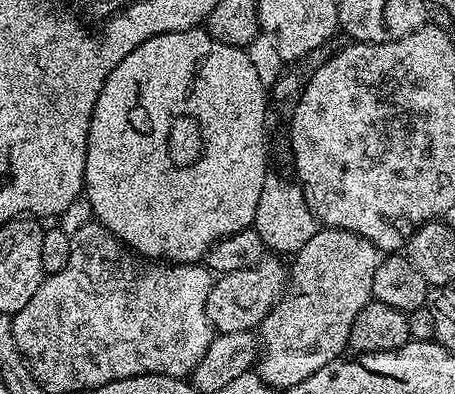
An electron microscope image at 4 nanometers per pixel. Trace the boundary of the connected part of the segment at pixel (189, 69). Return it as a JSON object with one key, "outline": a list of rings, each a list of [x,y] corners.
{"outline":[[[195,28],[193,30],[181,30],[180,32],[161,34],[152,40],[148,40],[144,44],[140,44],[140,48],[128,52],[128,56],[124,56],[124,60],[120,60],[120,64],[116,64],[116,68],[112,68],[112,72],[108,76],[104,88],[100,88],[100,96],[96,100],[96,108],[92,108],[92,120],[90,121],[90,127],[88,128],[88,148],[86,149],[86,181],[84,183],[84,197],[90,204],[93,217],[104,228],[108,228],[108,232],[115,234],[116,237],[118,237],[118,241],[125,242],[134,253],[143,255],[151,260],[165,260],[170,264],[201,263],[203,259],[205,259],[206,253],[212,248],[212,244],[216,244],[220,239],[224,236],[228,236],[232,232],[251,229],[254,225],[254,217],[256,216],[256,204],[260,204],[260,188],[264,188],[264,180],[268,173],[268,167],[266,167],[266,98],[268,102],[267,83],[260,80],[260,76],[256,72],[256,67],[252,64],[249,53],[240,46],[220,44],[208,33],[208,31],[206,31],[205,28]]]}

